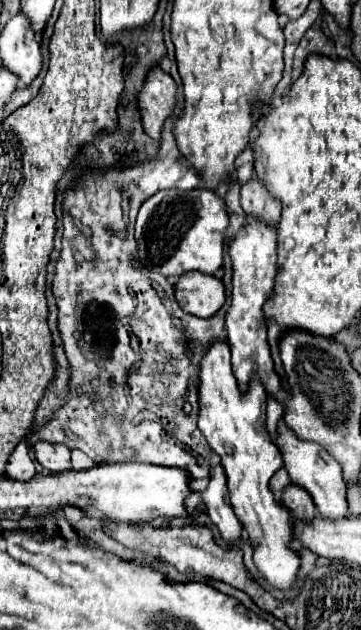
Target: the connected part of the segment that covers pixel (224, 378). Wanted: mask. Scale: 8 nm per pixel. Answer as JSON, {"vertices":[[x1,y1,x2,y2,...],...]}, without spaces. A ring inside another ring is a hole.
{"vertices":[[225,337,213,339,213,343,209,343,209,351,201,359,199,429,205,435,211,449,219,453,223,465,223,467,221,465,209,467,209,485,203,491,203,505,205,505,205,513,217,525,225,541,229,543,237,541,245,527,245,531,249,533,249,541,255,549,253,559,257,569,271,585,287,591,297,577,301,561,299,555,293,549,289,549,291,515,285,507,275,503,275,497,269,489,269,479,283,467,283,459,279,449,271,443,271,437,265,427,265,417,267,417,265,387,261,387,261,383,249,383,249,391,241,391,237,379,233,379,229,359,231,353],[227,481,229,481,229,491,227,491]]}

